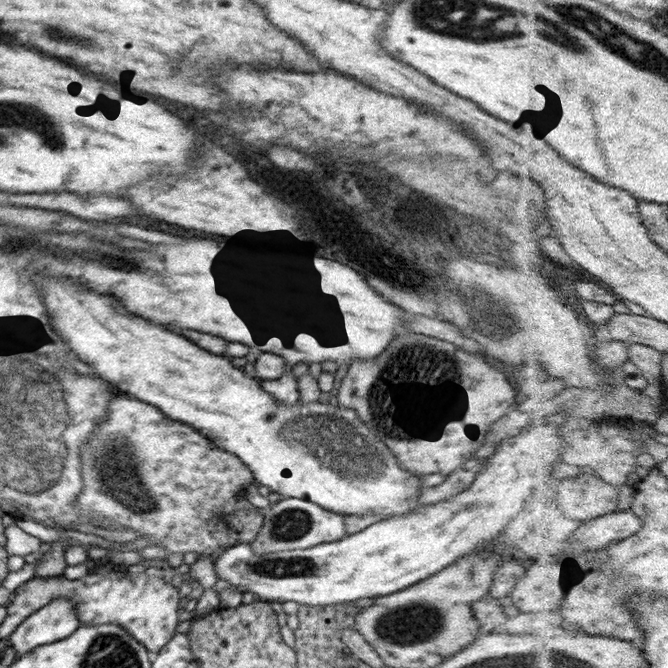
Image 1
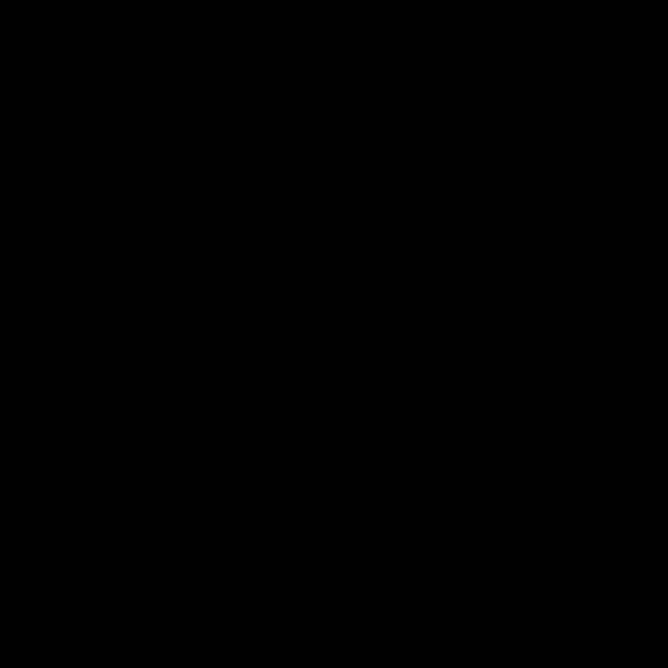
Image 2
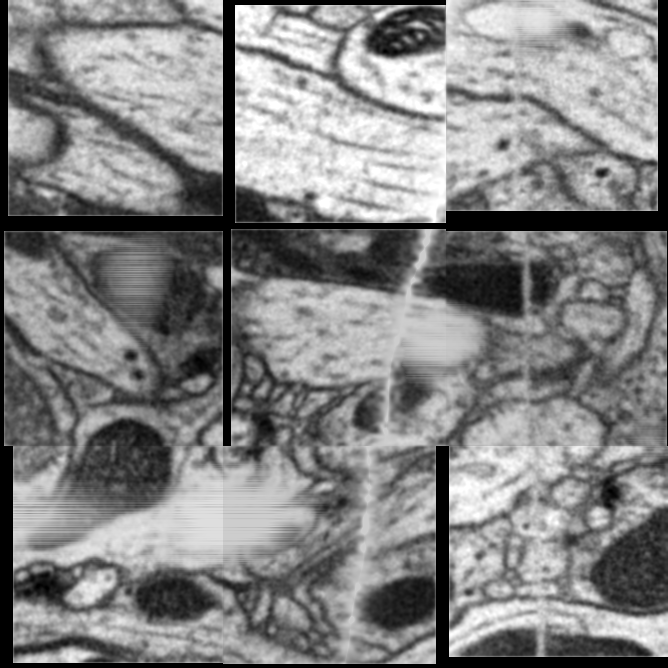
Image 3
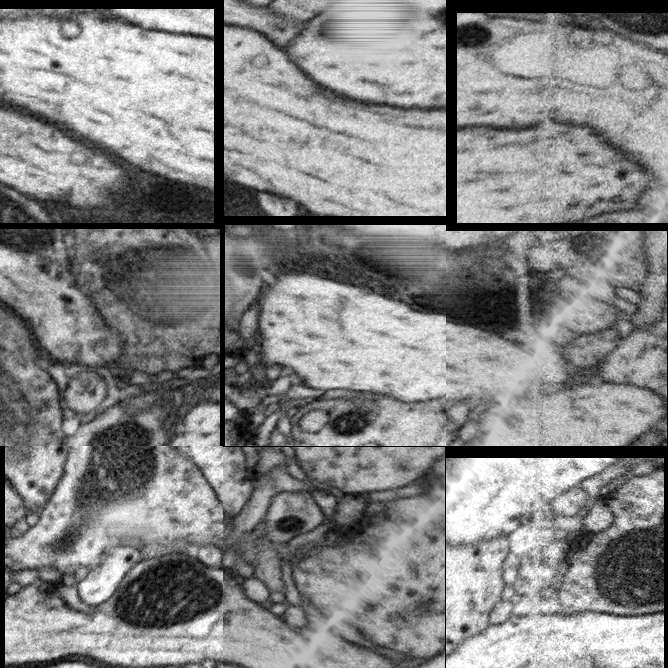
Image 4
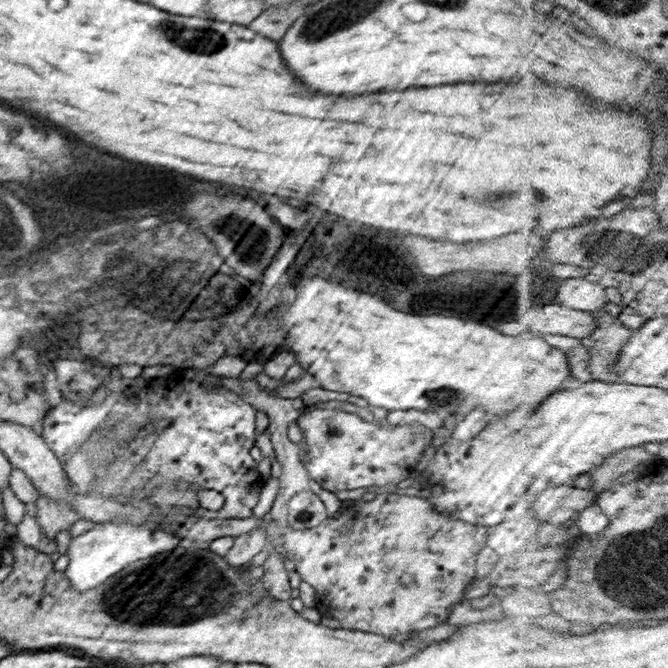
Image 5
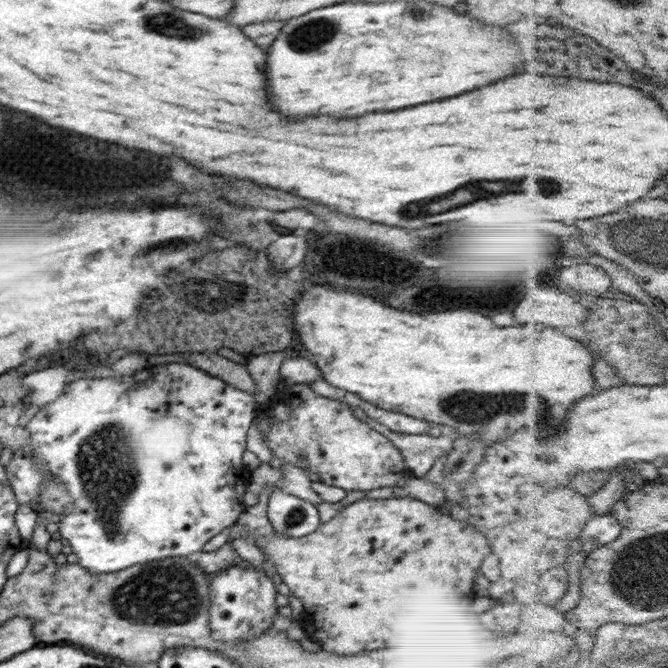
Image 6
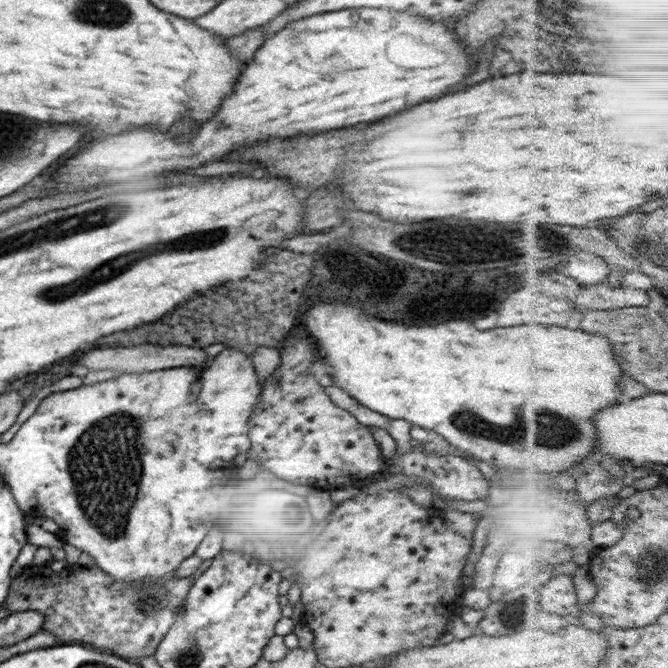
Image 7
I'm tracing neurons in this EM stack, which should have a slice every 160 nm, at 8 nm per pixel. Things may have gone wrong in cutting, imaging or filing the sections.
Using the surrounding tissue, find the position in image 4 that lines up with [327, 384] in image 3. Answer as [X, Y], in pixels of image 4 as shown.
[313, 380]

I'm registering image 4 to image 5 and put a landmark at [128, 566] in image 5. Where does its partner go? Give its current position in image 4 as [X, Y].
[128, 574]

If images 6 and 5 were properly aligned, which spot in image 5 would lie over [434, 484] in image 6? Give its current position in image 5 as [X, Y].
[424, 478]

